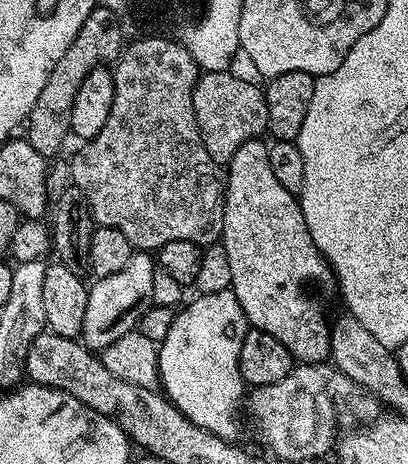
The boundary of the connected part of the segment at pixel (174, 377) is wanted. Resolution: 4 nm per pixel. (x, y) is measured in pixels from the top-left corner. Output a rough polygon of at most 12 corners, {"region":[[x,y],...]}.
{"region":[[230,290],[176,311],[159,383],[235,442],[249,325]]}

